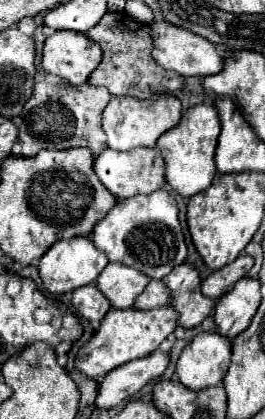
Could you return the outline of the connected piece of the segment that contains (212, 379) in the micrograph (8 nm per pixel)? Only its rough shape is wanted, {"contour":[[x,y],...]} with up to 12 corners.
{"contour":[[203,332],[183,348],[175,372],[187,388],[221,384],[231,342]]}

